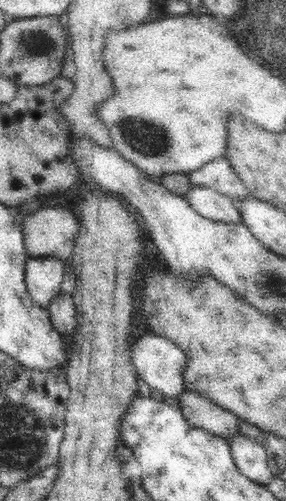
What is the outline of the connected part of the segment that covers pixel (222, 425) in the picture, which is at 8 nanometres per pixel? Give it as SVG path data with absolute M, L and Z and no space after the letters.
M186 388L179 396L178 406L183 411L184 418L196 428L226 440L241 434L238 417L201 394Z

